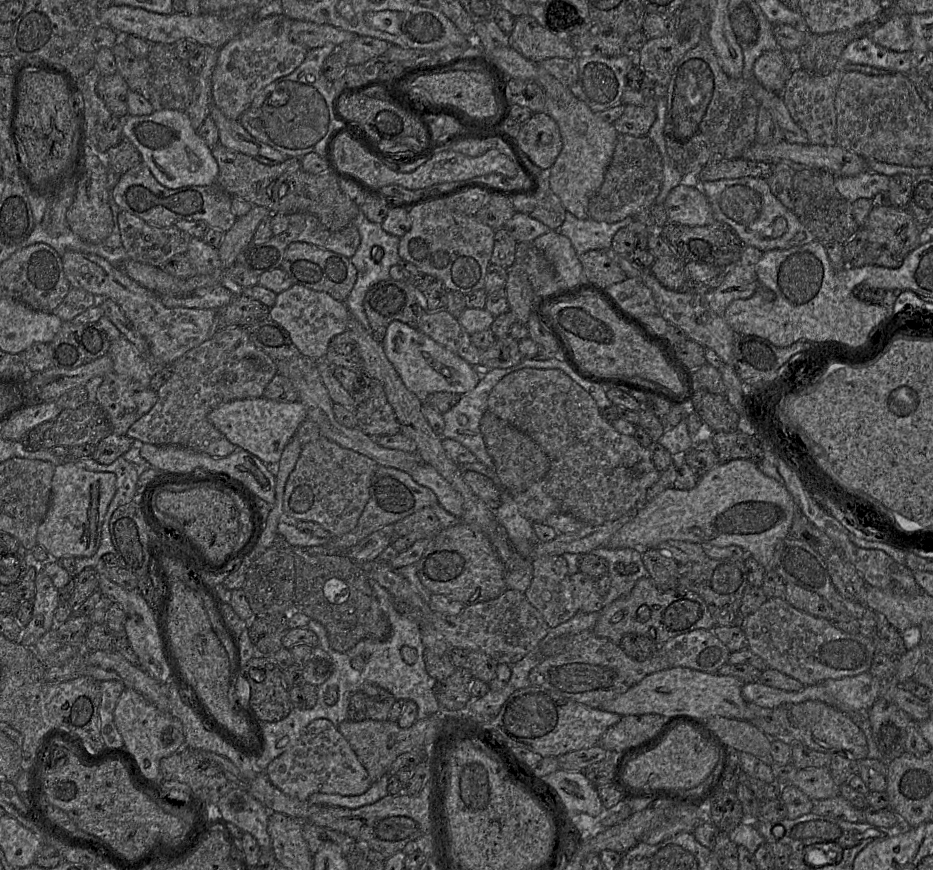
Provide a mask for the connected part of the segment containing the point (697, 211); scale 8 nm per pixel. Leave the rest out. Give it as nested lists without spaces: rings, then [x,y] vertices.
[[[685,179],[673,188],[664,201],[668,221],[687,226],[715,222],[710,203],[696,180]]]

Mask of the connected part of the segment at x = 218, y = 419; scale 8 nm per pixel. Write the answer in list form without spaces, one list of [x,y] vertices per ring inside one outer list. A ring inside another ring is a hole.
[[[262,396],[220,404],[207,418],[232,444],[255,455],[268,466],[275,467],[299,425],[307,419],[307,413],[300,401],[284,403]]]

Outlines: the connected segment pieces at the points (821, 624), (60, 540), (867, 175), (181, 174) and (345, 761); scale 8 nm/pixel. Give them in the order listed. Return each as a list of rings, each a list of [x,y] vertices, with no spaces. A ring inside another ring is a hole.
[[[782,597],[768,598],[755,612],[745,618],[742,628],[748,641],[748,649],[763,659],[768,668],[778,670],[804,686],[869,672],[876,653],[873,640],[866,631],[856,634],[844,632],[833,626],[828,619],[801,611]]]
[[[73,461],[55,466],[49,508],[38,527],[37,544],[54,560],[94,555],[100,545],[104,515],[115,491],[114,473],[89,471]]]
[[[867,170],[856,176],[836,176],[835,187],[848,201],[859,198],[872,199],[878,192],[888,191],[890,178],[878,172]]]
[[[159,110],[150,115],[126,115],[122,135],[137,148],[155,179],[168,189],[217,183],[219,167],[210,148],[193,129],[185,111]]]
[[[327,719],[310,722],[298,742],[269,763],[266,774],[276,788],[300,801],[307,801],[314,793],[357,796],[364,794],[372,785],[366,769],[347,740]]]

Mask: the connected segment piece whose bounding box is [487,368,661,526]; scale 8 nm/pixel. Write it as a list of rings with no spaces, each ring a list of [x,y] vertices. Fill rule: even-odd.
[[[523,368],[507,374],[493,387],[488,396],[487,404],[488,410],[533,439],[543,449],[550,461],[549,471],[541,480],[533,483],[525,491],[513,494],[513,499],[517,503],[519,512],[532,523],[543,524],[547,517],[559,513],[570,514],[587,526],[597,526],[614,521],[635,508],[639,501],[643,499],[647,490],[660,477],[661,472],[654,465],[649,448],[641,446],[633,436],[624,435],[616,431],[612,424],[601,416],[600,408],[592,396],[562,370]]]

